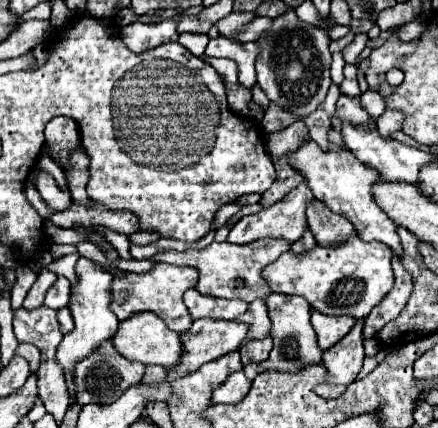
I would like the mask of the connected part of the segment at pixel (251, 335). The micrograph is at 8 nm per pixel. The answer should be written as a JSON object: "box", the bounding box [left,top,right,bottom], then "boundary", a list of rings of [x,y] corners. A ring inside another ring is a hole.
{"box":[236,299,270,347],"boundary":[[[262,299],[252,301],[250,307],[248,307],[248,311],[242,313],[242,315],[238,315],[236,321],[248,325],[248,335],[246,335],[246,339],[240,343],[240,347],[246,345],[246,343],[250,343],[250,341],[254,341],[254,339],[264,339],[264,337],[268,337],[268,333],[270,333],[268,311],[266,311]]]}

